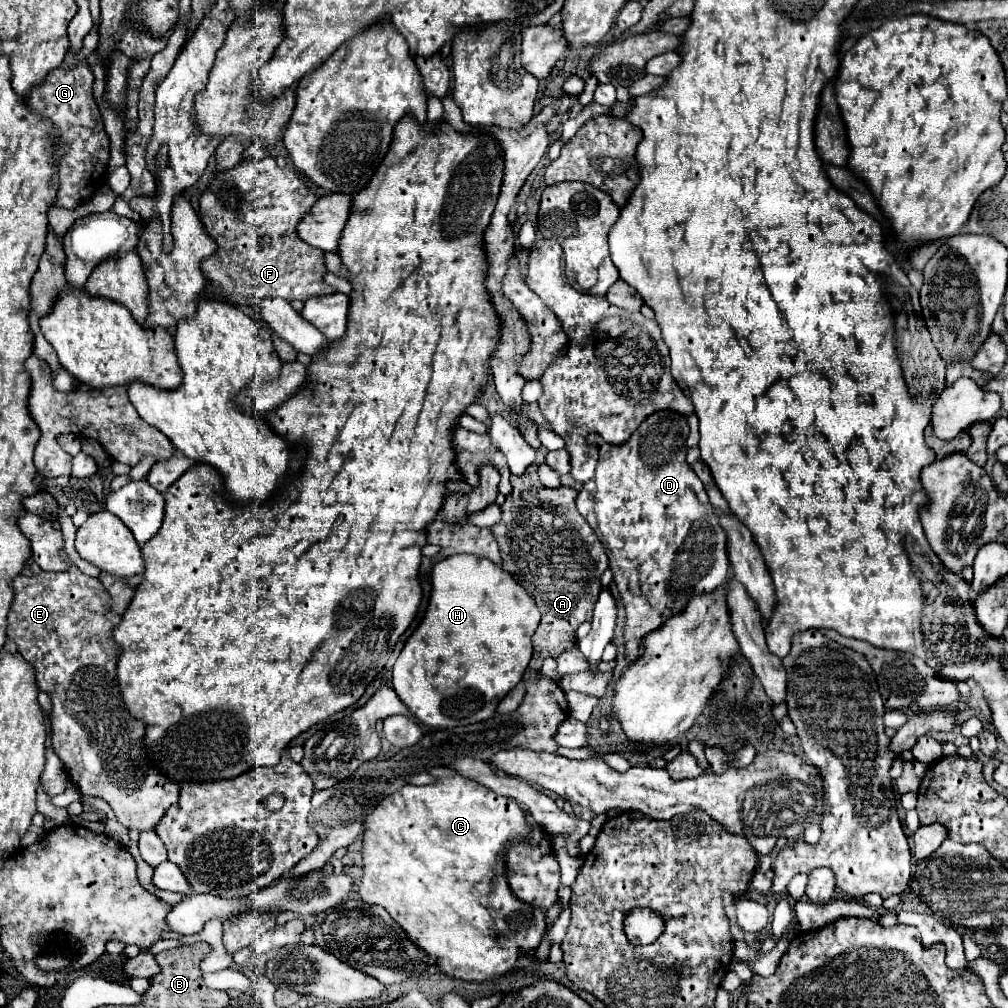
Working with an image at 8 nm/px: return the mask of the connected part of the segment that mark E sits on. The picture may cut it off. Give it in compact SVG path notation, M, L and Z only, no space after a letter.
M69 567L69 571L63 571L63 573L39 573L39 575L21 575L21 577L15 577L13 581L13 587L15 587L15 601L13 601L13 607L9 611L9 625L7 625L7 637L15 641L19 653L29 659L29 663L33 663L35 671L37 671L37 683L39 683L39 689L45 691L51 701L53 701L53 711L51 711L51 729L53 729L53 749L55 753L59 755L59 759L63 761L65 765L65 771L69 775L69 779L79 787L79 791L85 795L85 797L97 797L97 799L103 799L111 805L113 813L117 815L119 823L123 823L127 829L137 829L137 831L147 831L147 829L155 829L155 825L159 823L159 819L165 815L165 811L171 807L171 803L177 803L177 795L179 795L179 785L161 775L161 771L157 771L149 757L147 757L147 751L145 751L145 743L143 743L143 737L145 737L145 723L141 723L139 719L135 719L127 709L125 709L125 703L121 699L121 691L119 691L119 683L117 683L117 659L121 655L121 647L115 643L113 639L113 627L121 621L121 615L113 613L111 611L111 599L109 599L109 593L105 591L105 587L101 585L99 579L93 579L93 577L87 577L85 573L81 573L77 567Z

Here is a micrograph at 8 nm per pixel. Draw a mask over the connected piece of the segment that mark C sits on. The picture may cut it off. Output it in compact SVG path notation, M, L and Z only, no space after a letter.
M461 775L455 777L439 777L429 785L417 787L417 785L405 785L399 791L387 795L377 807L375 811L365 819L365 831L363 831L363 845L361 845L361 857L363 857L363 875L357 883L359 887L359 895L363 901L367 903L375 903L381 905L389 911L389 915L405 929L405 933L413 939L413 943L419 943L419 947L423 947L429 955L435 955L439 959L439 969L445 975L451 975L455 979L463 979L463 981L487 981L493 977L501 977L501 975L509 975L513 965L519 959L519 951L527 951L533 953L537 949L537 945L541 943L543 935L545 935L545 913L541 909L529 907L527 903L521 903L511 891L509 885L505 883L505 869L499 861L499 851L503 851L511 841L517 841L521 837L529 835L529 823L525 819L525 813L519 809L519 805L509 799L509 797L501 797L495 795L493 791L489 791L487 787L481 787L479 783L473 783Z

